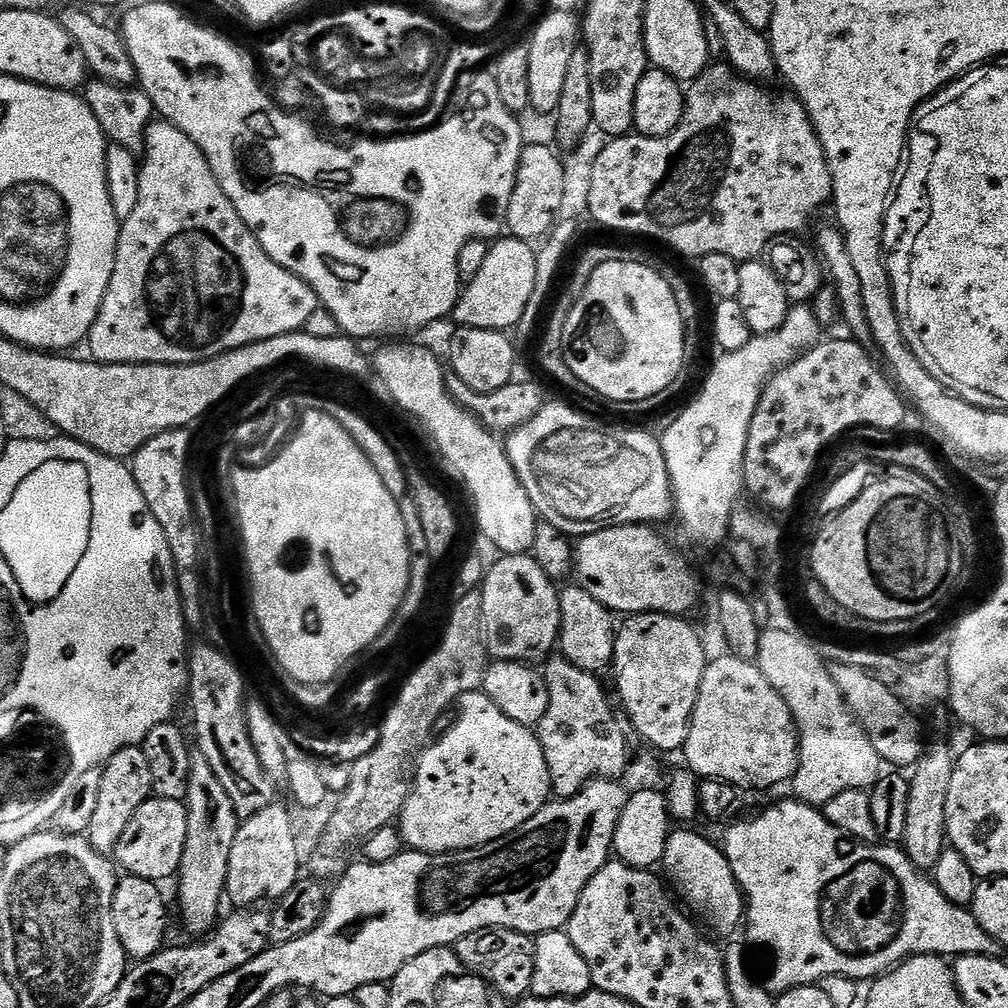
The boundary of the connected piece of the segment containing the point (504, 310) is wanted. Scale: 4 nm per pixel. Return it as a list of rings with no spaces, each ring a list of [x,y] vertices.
[[[500,238],[489,247],[486,260],[474,278],[463,285],[454,313],[455,323],[461,328],[481,328],[504,332],[516,328],[533,303],[536,281],[536,252],[527,240]]]

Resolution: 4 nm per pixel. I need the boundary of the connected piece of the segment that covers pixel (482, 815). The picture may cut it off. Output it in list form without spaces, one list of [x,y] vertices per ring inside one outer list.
[[[482,690],[465,692],[458,701],[459,708],[460,717],[445,730],[444,737],[429,743],[420,753],[404,809],[398,817],[400,836],[414,852],[465,852],[509,836],[530,822],[530,818],[534,818],[553,795],[546,754],[533,729],[506,718],[506,714],[502,714]]]

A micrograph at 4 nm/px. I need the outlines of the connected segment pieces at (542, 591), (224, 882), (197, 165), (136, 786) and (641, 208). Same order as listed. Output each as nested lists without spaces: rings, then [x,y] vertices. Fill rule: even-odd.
[[[505,555],[493,568],[489,567],[480,597],[482,639],[487,655],[492,660],[540,662],[549,655],[547,652],[551,648],[557,647],[560,635],[560,593],[554,581],[531,555]]]
[[[193,751],[188,758],[190,762],[190,782],[188,783],[188,798],[186,807],[188,809],[188,825],[186,826],[186,846],[182,850],[182,862],[180,863],[180,870],[178,873],[178,881],[180,880],[180,916],[184,919],[184,924],[192,932],[200,932],[196,934],[208,934],[215,929],[218,921],[221,919],[222,911],[220,912],[220,896],[222,900],[222,893],[228,886],[228,871],[230,870],[230,850],[234,847],[236,835],[240,829],[242,820],[236,816],[234,805],[230,802],[230,797],[226,794],[225,787],[218,780],[218,774],[214,774],[214,770],[210,767],[210,762],[206,761],[206,756],[200,751]]]
[[[163,118],[153,119],[152,125],[144,135],[138,202],[134,205],[130,218],[126,218],[121,223],[114,274],[110,278],[106,298],[98,310],[98,318],[88,332],[86,348],[92,351],[89,352],[91,359],[98,364],[197,364],[223,352],[254,342],[262,342],[266,338],[274,338],[278,334],[301,331],[307,319],[310,318],[310,314],[313,314],[317,307],[318,301],[312,287],[290,270],[278,266],[278,262],[271,260],[266,250],[262,250],[258,238],[246,226],[246,222],[242,222],[238,210],[234,210],[222,186],[218,186],[218,178],[214,178],[214,170],[210,170],[210,162],[206,162],[199,146],[189,136],[182,134],[182,130],[178,130],[178,126],[174,126],[170,121]]]
[[[143,747],[120,748],[102,768],[98,806],[94,809],[94,818],[90,818],[90,826],[86,833],[86,839],[94,846],[94,850],[105,854],[115,853],[116,843],[122,838],[122,830],[126,830],[138,806],[145,804],[151,796],[150,766],[146,763]]]
[[[716,62],[711,66],[704,69],[704,73],[701,76],[696,77],[691,81],[690,87],[686,92],[686,99],[684,102],[684,117],[679,126],[674,129],[670,134],[665,136],[642,136],[639,134],[629,134],[627,136],[618,136],[607,141],[608,145],[599,153],[595,153],[592,161],[592,177],[590,178],[590,202],[588,203],[588,212],[590,216],[593,216],[598,223],[604,228],[617,228],[620,232],[637,232],[640,236],[653,236],[656,240],[661,240],[664,244],[669,244],[676,252],[681,252],[684,256],[693,256],[693,258],[699,258],[706,254],[726,254],[730,258],[734,258],[737,262],[747,262],[749,260],[755,260],[771,245],[772,241],[777,238],[787,237],[789,234],[800,234],[800,231],[807,226],[812,220],[812,215],[819,210],[825,203],[826,205],[832,199],[832,175],[830,174],[830,166],[828,165],[828,159],[824,153],[824,147],[820,141],[820,135],[816,133],[816,125],[811,116],[808,114],[808,109],[804,107],[803,102],[799,100],[795,95],[787,94],[788,96],[771,96],[767,92],[763,83],[757,82],[752,78],[745,78],[736,71],[735,68],[729,66],[724,62]]]

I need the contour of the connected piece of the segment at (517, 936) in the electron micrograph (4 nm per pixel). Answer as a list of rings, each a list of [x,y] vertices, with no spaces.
[[[487,928],[474,934],[466,934],[466,938],[454,945],[454,951],[470,972],[481,976],[509,1001],[515,1002],[531,993],[536,953],[536,941],[533,937],[505,928]]]

